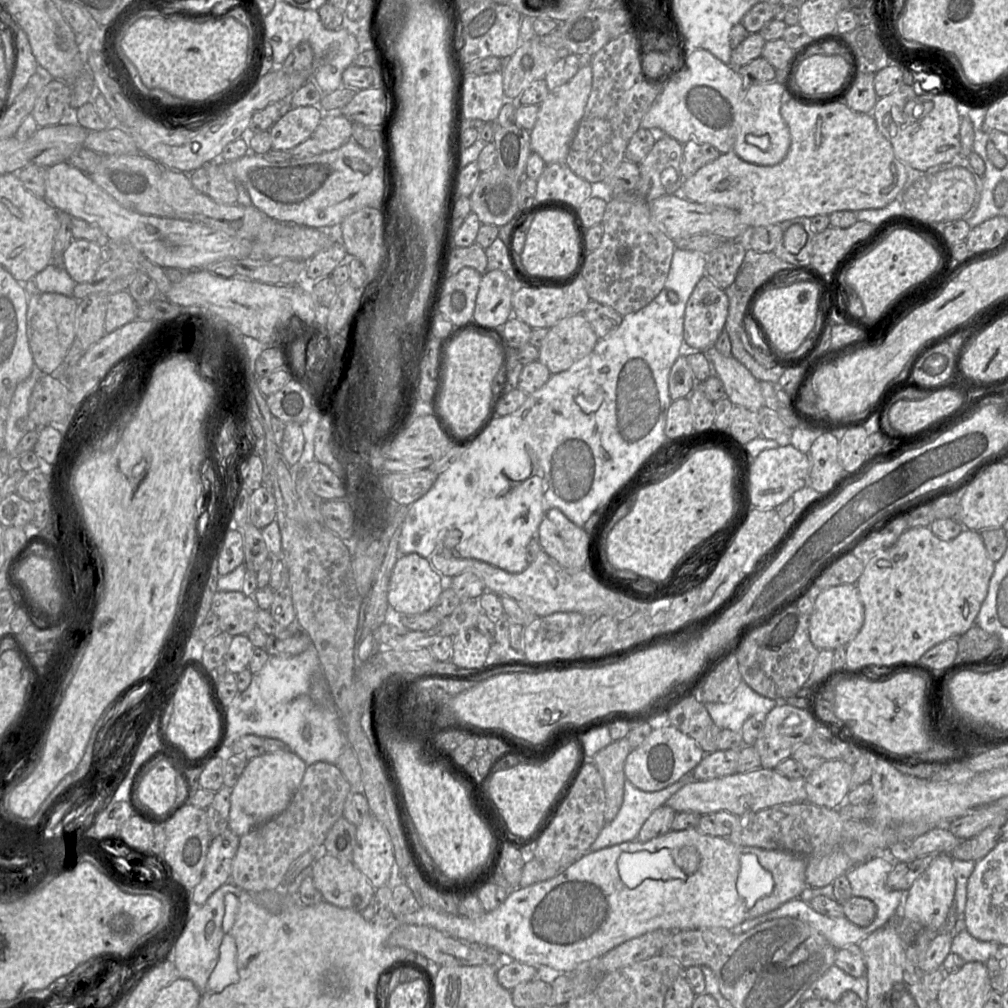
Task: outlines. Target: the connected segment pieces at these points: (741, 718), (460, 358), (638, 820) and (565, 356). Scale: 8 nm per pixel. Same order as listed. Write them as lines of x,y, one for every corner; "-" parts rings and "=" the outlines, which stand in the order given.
744,680
740,682
732,697
723,703
704,703
712,720
720,729
741,733
749,717
765,720
778,702
755,692
=
465,332
447,347
436,403
439,418
453,438
467,438
485,417
492,396
492,382
500,367
500,350
489,337
=
691,774
685,775
662,790
646,792
636,788
626,779
623,802
617,816
605,824
589,851
596,852
606,847
636,840
641,827
652,812
664,806
673,794
690,781
695,781
=
583,314
568,315
549,328
539,358
551,374
569,369
587,356
599,338

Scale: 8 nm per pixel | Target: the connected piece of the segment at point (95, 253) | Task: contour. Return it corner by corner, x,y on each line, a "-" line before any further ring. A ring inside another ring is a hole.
73,239
64,251
65,269
76,283
90,281
105,260
105,249
85,239

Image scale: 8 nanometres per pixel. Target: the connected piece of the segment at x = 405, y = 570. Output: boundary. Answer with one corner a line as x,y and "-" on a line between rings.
417,553
400,555
389,580
387,593
389,607
397,614
424,613
435,605
448,579
452,578
445,578
433,567
429,558

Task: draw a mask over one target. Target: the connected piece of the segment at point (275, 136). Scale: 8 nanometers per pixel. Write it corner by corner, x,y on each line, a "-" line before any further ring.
318,105
290,108
269,129
274,150
291,150
310,138
324,112

